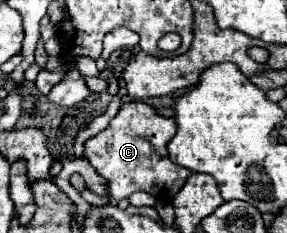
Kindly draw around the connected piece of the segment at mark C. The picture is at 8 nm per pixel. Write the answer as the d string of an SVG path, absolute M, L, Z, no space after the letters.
M128 101L120 107L118 115L110 121L110 125L88 139L84 144L84 157L96 169L96 173L106 181L106 191L116 201L130 197L136 191L146 191L156 199L164 199L172 203L176 193L190 177L190 169L174 165L168 157L168 141L176 133L176 121L166 119L156 113L154 107L142 101Z

